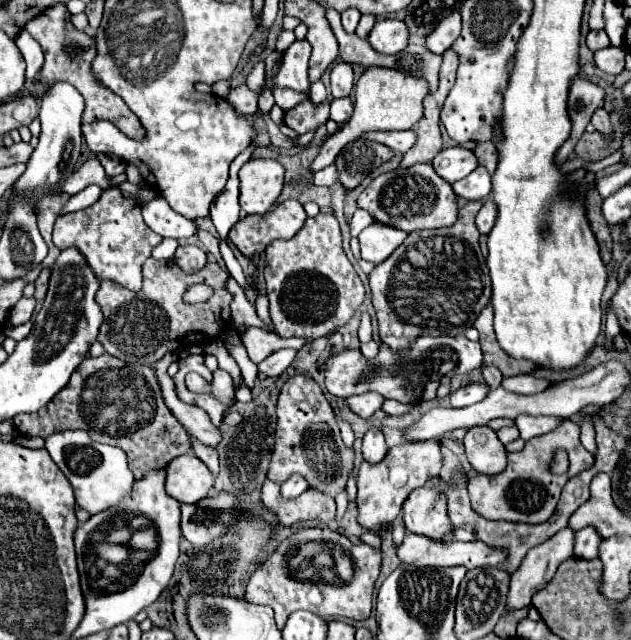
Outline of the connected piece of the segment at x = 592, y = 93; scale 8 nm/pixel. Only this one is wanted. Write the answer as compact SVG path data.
M575 79L571 83L569 99L567 99L567 103L569 103L567 111L569 111L569 119L573 123L573 129L571 129L569 139L561 145L561 149L555 155L557 163L563 163L573 153L577 141L585 133L587 123L591 121L593 111L603 105L603 97L605 97L605 91L595 83L589 83L585 79Z

